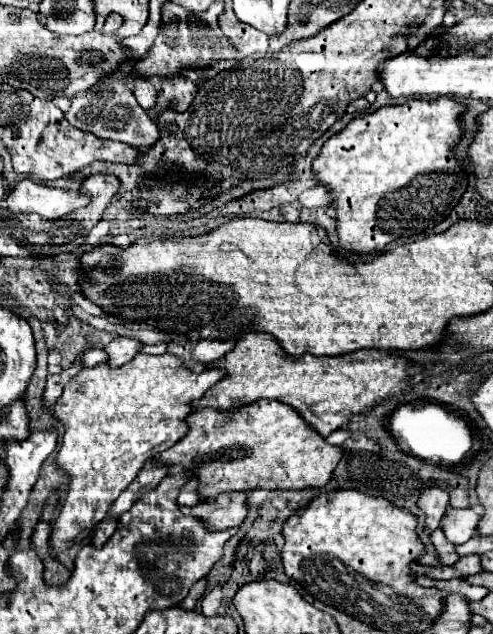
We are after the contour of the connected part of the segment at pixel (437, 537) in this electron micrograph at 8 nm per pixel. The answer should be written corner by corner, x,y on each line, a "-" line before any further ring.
435,529
431,533
431,543
433,543
435,551
437,551
437,557
439,557
441,565
451,565
451,563
455,563
459,559
459,555
455,555
455,545
445,539
441,529

